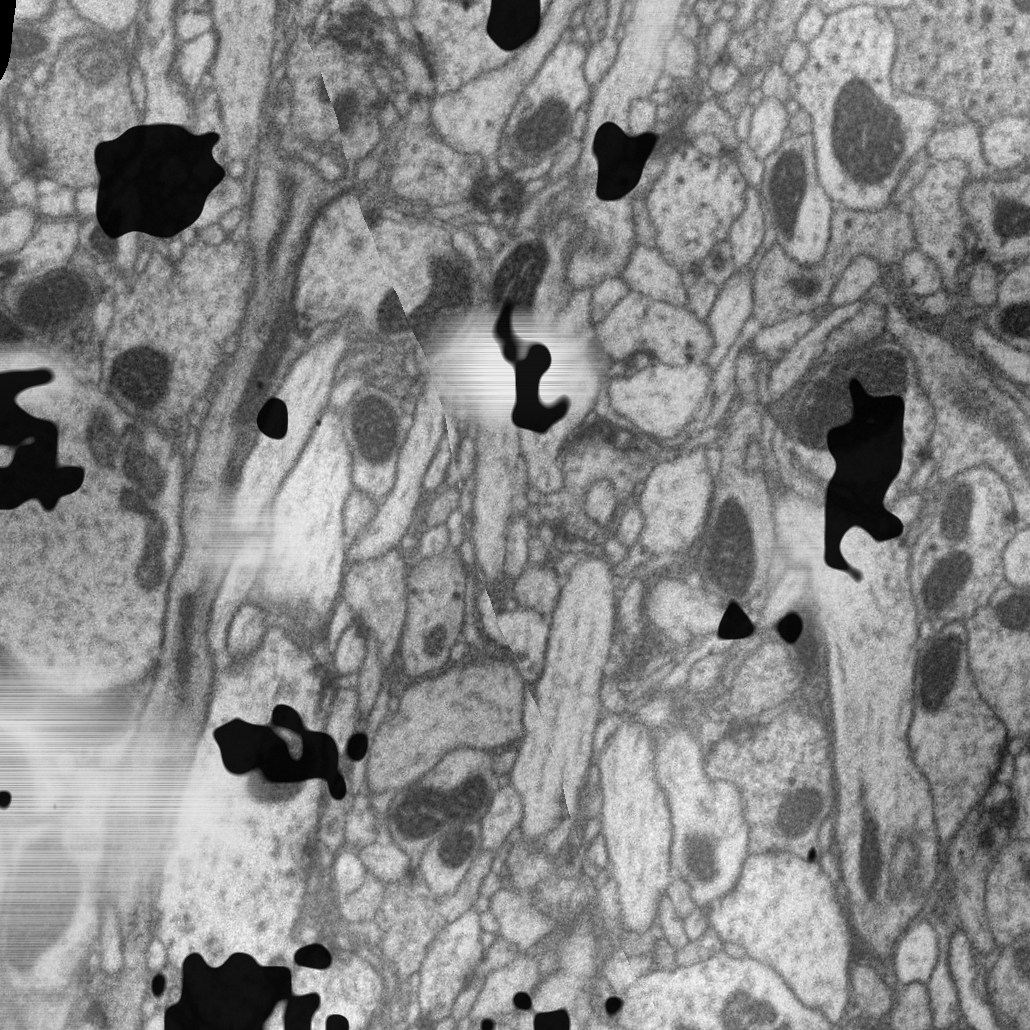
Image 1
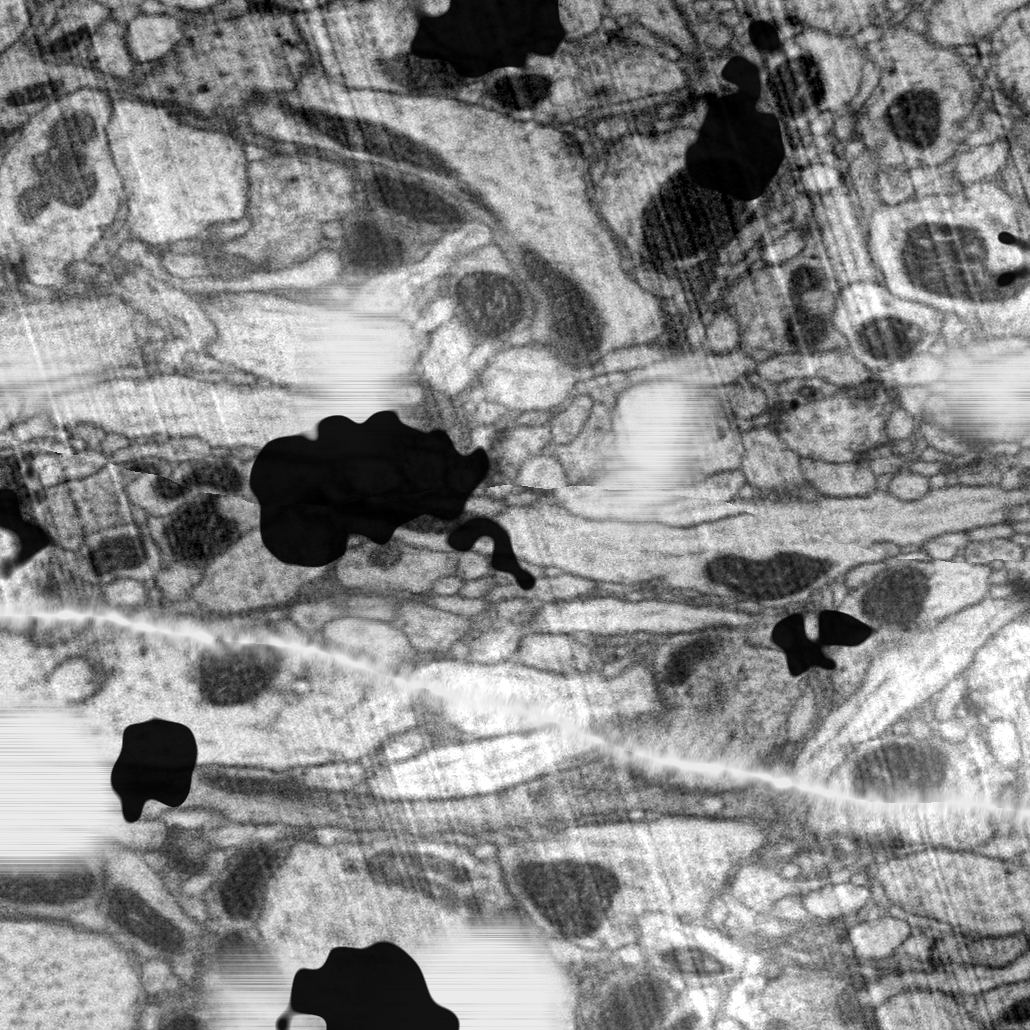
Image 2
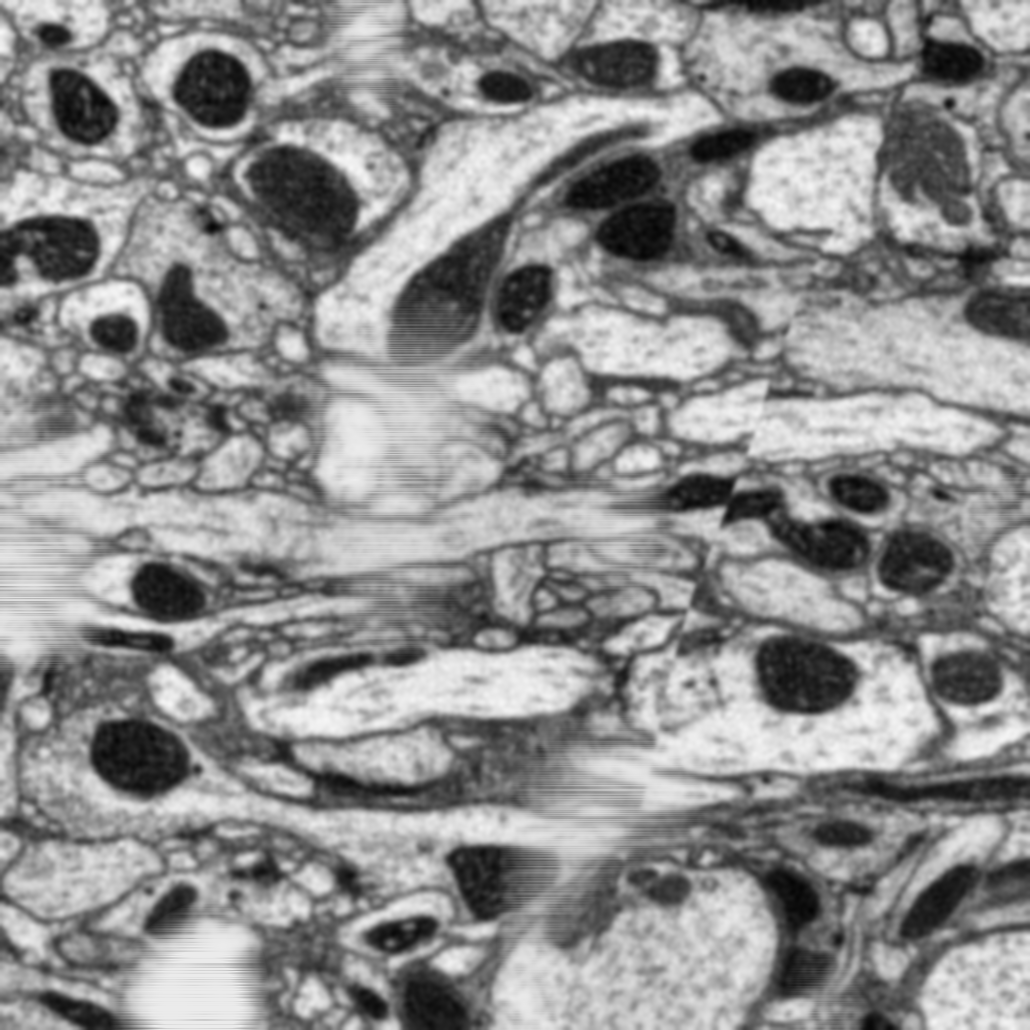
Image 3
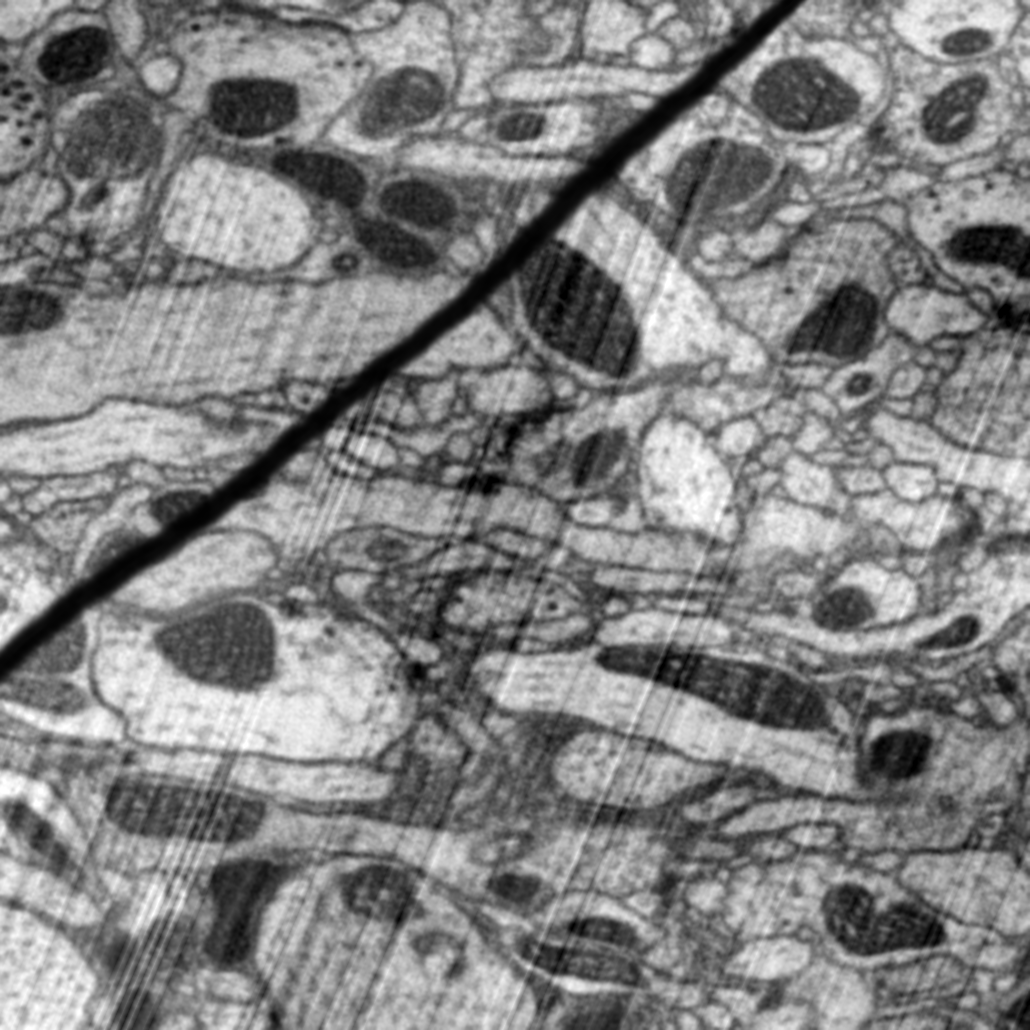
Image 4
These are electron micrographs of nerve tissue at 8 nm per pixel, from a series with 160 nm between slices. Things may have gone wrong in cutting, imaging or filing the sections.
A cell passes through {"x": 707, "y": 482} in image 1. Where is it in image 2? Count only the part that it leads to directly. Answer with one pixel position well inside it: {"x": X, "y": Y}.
{"x": 525, "y": 379}

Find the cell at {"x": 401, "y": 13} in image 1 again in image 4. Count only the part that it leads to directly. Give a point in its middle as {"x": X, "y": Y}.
{"x": 1001, "y": 709}

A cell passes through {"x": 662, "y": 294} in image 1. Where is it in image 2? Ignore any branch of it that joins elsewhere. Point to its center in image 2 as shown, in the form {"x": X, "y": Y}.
{"x": 768, "y": 464}

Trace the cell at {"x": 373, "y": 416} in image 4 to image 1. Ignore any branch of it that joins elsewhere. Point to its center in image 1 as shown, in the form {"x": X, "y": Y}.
{"x": 536, "y": 586}

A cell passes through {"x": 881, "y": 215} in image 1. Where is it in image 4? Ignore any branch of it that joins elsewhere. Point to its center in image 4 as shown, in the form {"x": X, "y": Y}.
{"x": 823, "y": 302}

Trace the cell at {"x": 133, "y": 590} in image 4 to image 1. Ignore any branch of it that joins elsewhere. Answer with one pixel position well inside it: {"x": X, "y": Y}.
{"x": 477, "y": 705}

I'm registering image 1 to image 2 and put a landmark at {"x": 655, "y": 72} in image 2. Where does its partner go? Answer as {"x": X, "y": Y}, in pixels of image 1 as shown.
{"x": 986, "y": 467}

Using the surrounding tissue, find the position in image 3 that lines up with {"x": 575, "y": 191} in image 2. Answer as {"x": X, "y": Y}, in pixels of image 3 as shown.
{"x": 429, "y": 183}

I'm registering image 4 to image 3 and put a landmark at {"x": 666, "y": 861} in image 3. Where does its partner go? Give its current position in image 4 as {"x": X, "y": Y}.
{"x": 355, "y": 844}

